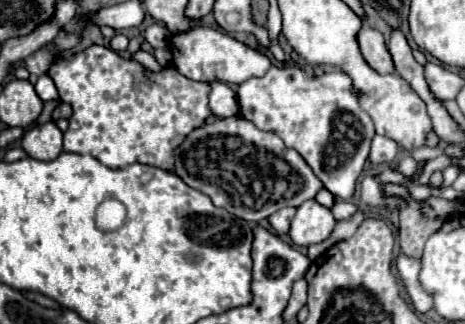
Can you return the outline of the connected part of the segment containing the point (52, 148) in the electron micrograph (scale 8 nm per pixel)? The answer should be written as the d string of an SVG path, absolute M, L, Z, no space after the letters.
M55 122L37 124L25 132L21 146L35 160L55 160L63 148L63 134Z

